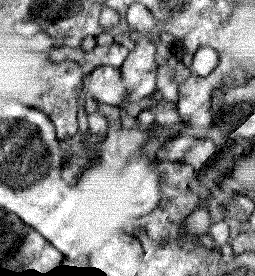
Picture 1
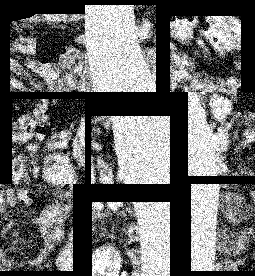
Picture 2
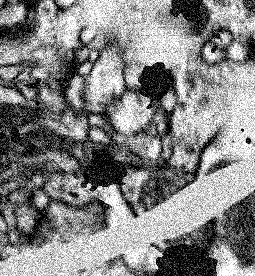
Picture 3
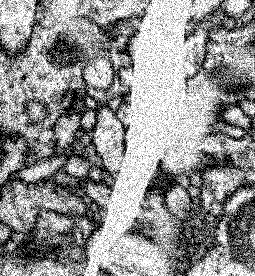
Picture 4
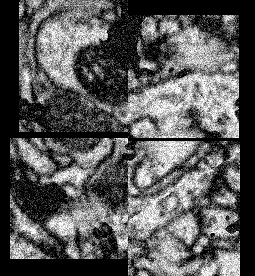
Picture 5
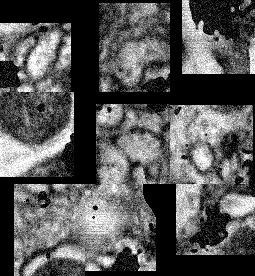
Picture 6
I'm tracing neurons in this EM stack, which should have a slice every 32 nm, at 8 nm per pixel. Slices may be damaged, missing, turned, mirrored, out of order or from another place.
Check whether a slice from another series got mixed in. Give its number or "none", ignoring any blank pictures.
5

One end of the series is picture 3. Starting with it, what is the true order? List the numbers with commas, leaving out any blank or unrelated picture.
3, 2, 1, 6, 4

